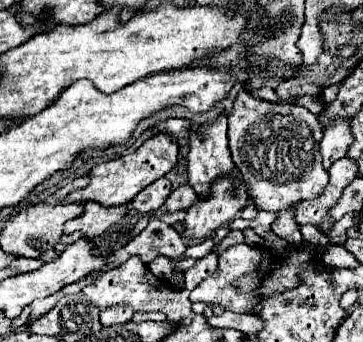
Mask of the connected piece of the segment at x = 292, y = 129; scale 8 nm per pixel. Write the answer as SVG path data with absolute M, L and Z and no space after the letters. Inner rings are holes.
M239 90L233 110L229 112L229 150L233 162L245 178L249 178L249 196L261 210L279 212L271 230L289 244L303 242L297 222L293 220L291 206L305 198L317 198L329 178L321 166L319 146L321 122L303 106L271 104L255 98L249 90Z

